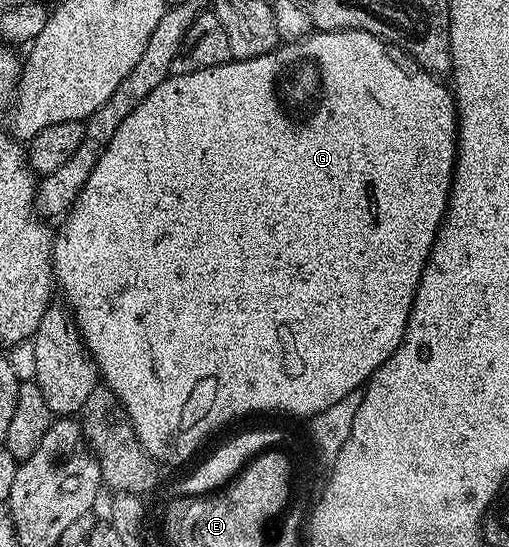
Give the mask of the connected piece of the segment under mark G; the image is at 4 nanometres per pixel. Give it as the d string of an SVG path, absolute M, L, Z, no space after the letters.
M346 28L346 29L344 29L344 30L338 30L338 31L335 31L335 32L323 32L323 31L320 31L320 30L317 30L317 31L314 31L314 32L313 32L313 33L312 33L312 34L310 34L310 35L308 35L308 36L306 36L306 37L305 37L305 39L304 39L304 40L298 40L298 41L296 41L296 42L285 42L285 43L282 43L282 44L281 44L281 45L280 45L280 46L278 46L278 47L275 47L275 48L273 48L273 49L272 49L272 50L270 50L270 51L269 51L269 52L268 52L268 53L267 53L267 54L263 54L263 55L262 55L262 56L260 56L260 57L259 57L259 58L251 58L251 59L250 59L250 60L234 60L234 59L232 59L232 60L230 60L230 61L229 61L229 63L227 63L227 64L220 64L220 65L219 65L219 66L215 66L215 67L214 67L214 68L200 68L200 69L199 69L199 70L195 70L195 71L194 71L194 72L192 72L192 73L191 73L191 74L179 74L179 75L178 75L178 76L174 76L174 75L172 75L172 74L171 74L171 75L170 75L170 76L169 76L169 77L168 77L168 78L167 78L167 79L165 79L165 80L164 80L164 82L163 82L163 83L162 83L162 84L160 84L160 85L159 85L159 86L155 86L155 90L151 90L151 94L147 94L147 98L143 98L143 102L139 102L139 106L135 106L135 110L131 110L131 114L127 114L127 118L123 118L123 122L119 122L119 130L115 130L115 138L111 138L111 142L107 142L107 150L103 150L103 154L102 154L102 155L101 155L101 157L100 157L100 158L99 158L99 162L95 162L95 170L91 170L91 178L87 178L87 186L83 186L83 190L82 190L82 191L81 191L81 193L80 193L80 194L79 194L79 198L78 198L78 199L77 199L77 201L76 201L76 202L74 202L74 204L73 204L73 209L72 209L72 210L70 210L70 212L69 212L69 215L68 215L68 216L66 216L66 217L64 217L64 220L63 220L63 223L62 223L62 224L61 224L61 225L60 225L60 227L61 227L61 226L62 226L62 228L61 228L61 233L60 233L60 232L59 232L59 231L58 231L58 232L57 232L57 233L56 233L56 236L55 236L55 239L54 239L54 242L53 242L53 279L54 279L54 281L55 281L55 284L56 284L56 287L57 287L57 288L58 288L58 289L59 289L59 292L60 292L60 288L61 288L61 292L62 292L62 294L63 294L63 295L65 295L65 300L66 300L66 301L65 301L65 300L64 300L64 303L65 303L65 304L66 304L66 305L67 305L67 307L68 307L68 309L69 309L69 311L70 311L70 313L71 313L71 315L72 315L72 317L73 317L73 321L75 321L75 322L76 322L76 323L77 323L77 331L78 331L78 332L80 332L80 333L81 333L81 341L82 341L82 342L84 342L84 343L85 343L85 349L86 349L86 350L88 350L88 351L89 351L89 355L90 355L90 356L92 356L92 358L93 358L93 362L94 362L94 364L96 364L96 365L97 365L97 371L98 371L98 373L99 373L99 376L100 376L100 379L101 379L101 380L102 380L102 381L103 381L103 384L104 384L104 387L107 387L107 388L110 388L110 389L111 389L111 390L112 390L112 391L113 391L113 392L114 392L114 394L115 394L115 395L117 395L117 397L119 397L119 398L120 398L120 400L121 400L121 405L123 405L123 406L124 406L124 408L125 408L125 412L126 412L126 413L127 413L127 414L128 414L128 416L129 416L129 421L130 421L130 422L131 422L131 426L132 426L132 427L133 427L133 429L134 429L134 430L135 430L135 434L136 434L136 435L137 435L137 437L138 437L138 438L139 438L139 442L140 442L140 443L141 443L141 445L142 445L142 446L143 446L143 450L144 450L144 451L145 451L145 452L146 452L146 454L148 454L148 456L152 456L152 457L153 457L153 459L154 459L154 461L157 461L157 462L160 462L160 463L161 463L161 464L162 464L162 465L164 465L164 464L163 464L163 463L165 463L165 464L181 464L181 463L183 463L183 462L184 462L184 460L189 460L189 459L191 459L191 458L192 458L192 456L193 456L193 451L195 451L195 450L196 450L196 448L197 448L197 447L199 447L199 446L200 446L200 444L201 444L201 443L203 443L203 442L204 442L204 440L205 440L205 436L209 436L209 435L211 435L211 434L212 434L212 432L213 432L213 431L215 431L215 430L216 430L216 428L221 428L221 427L223 427L223 426L224 426L224 424L225 424L225 423L227 423L227 422L228 422L228 420L233 420L233 419L235 419L235 418L236 418L236 416L245 416L245 415L247 415L247 414L248 414L248 412L286 412L286 414L287 414L287 415L289 415L289 416L305 416L305 418L312 418L312 417L313 417L313 416L314 416L314 415L316 415L316 413L317 413L317 412L319 412L319 411L323 411L323 410L326 410L326 408L328 408L328 407L329 407L329 406L332 406L332 405L334 405L334 404L335 404L335 402L338 402L338 401L342 401L342 399L343 399L343 398L344 398L344 397L346 397L346 395L347 395L347 394L350 394L350 393L351 393L351 391L355 391L355 390L357 390L357 389L360 389L360 388L361 388L361 387L362 387L362 385L364 385L364 384L365 384L365 383L366 383L366 382L367 382L367 381L368 381L368 380L370 380L370 378L371 378L371 377L373 377L373 375L374 375L374 374L375 374L375 370L379 370L379 366L383 366L383 362L387 362L387 358L391 358L391 354L395 354L395 350L396 350L396 349L397 349L397 347L398 347L398 346L400 346L400 345L401 345L401 343L402 343L402 342L403 342L403 334L404 334L404 333L405 333L405 331L406 331L406 330L407 330L407 322L408 322L408 321L409 321L409 315L410 315L410 314L411 314L411 306L412 306L412 305L413 305L413 299L414 299L414 298L415 298L415 294L416 294L416 293L417 293L417 287L418 287L418 286L419 286L419 282L420 282L420 281L421 281L421 275L422 275L422 274L423 274L423 270L424 270L424 269L425 269L425 263L427 263L427 262L428 262L428 260L429 260L429 252L430 252L430 251L431 251L431 249L433 249L433 243L434 243L434 242L435 242L435 238L436 238L436 237L437 237L437 232L438 232L438 230L439 230L439 229L441 229L441 221L442 221L442 220L444 220L444 219L445 219L445 211L446 211L446 210L447 210L447 206L448 206L448 205L449 205L449 191L451 191L451 190L452 190L452 188L453 188L453 168L454 168L454 167L455 167L455 165L457 165L457 103L456 103L456 102L454 102L454 101L453 101L453 94L452 94L452 91L451 91L451 88L450 88L450 85L449 85L449 84L448 84L448 83L445 83L445 82L442 82L442 81L441 81L441 80L440 80L440 79L438 79L438 77L436 77L436 76L434 76L434 75L432 75L432 74L430 74L430 73L428 73L428 72L426 72L426 71L424 71L424 70L417 70L417 71L414 71L414 73L415 73L415 74L414 74L414 76L409 76L409 72L408 72L408 70L407 70L407 69L405 69L405 68L400 68L400 66L399 66L399 65L397 65L397 64L396 64L396 62L395 62L395 61L393 61L393 60L392 60L392 58L391 58L391 57L389 57L389 52L388 52L388 51L389 51L389 52L390 52L390 49L389 49L389 48L388 48L388 47L386 47L386 45L385 45L385 44L384 44L384 43L382 43L382 41L380 41L380 40L378 40L378 39L377 39L377 37L375 37L375 36L372 36L372 35L371 35L371 34L367 34L367 33L366 33L366 32L360 32L360 31L359 31L359 30L355 30L355 29L354 29L354 28Z

